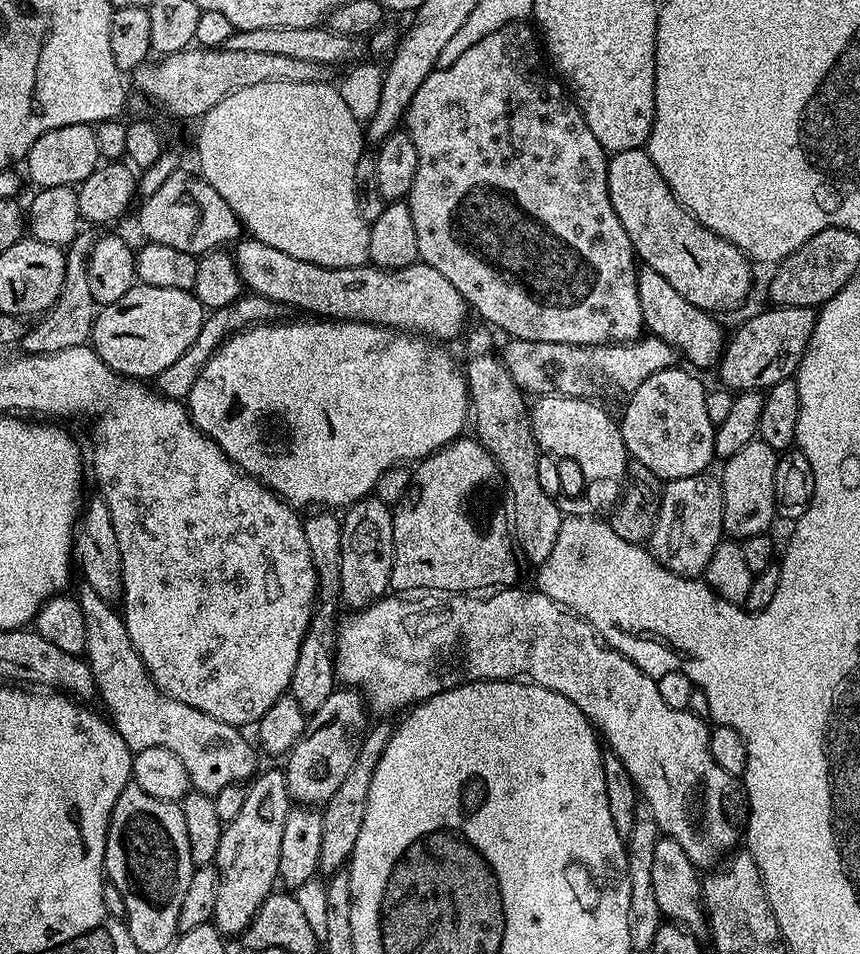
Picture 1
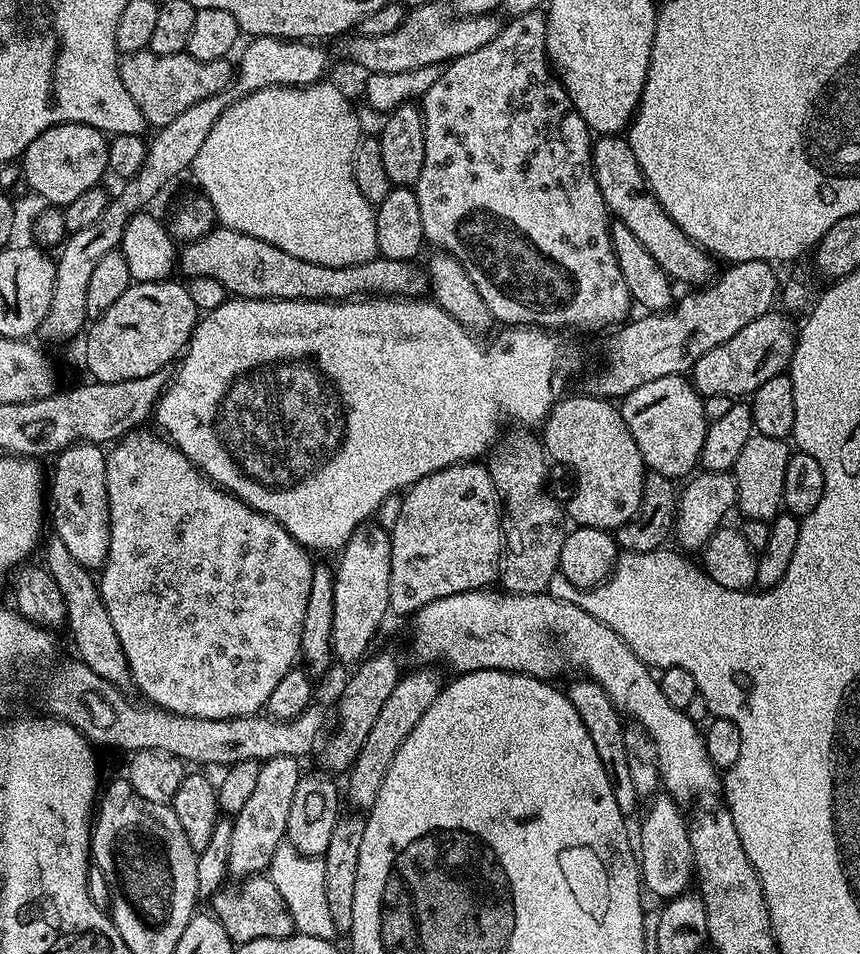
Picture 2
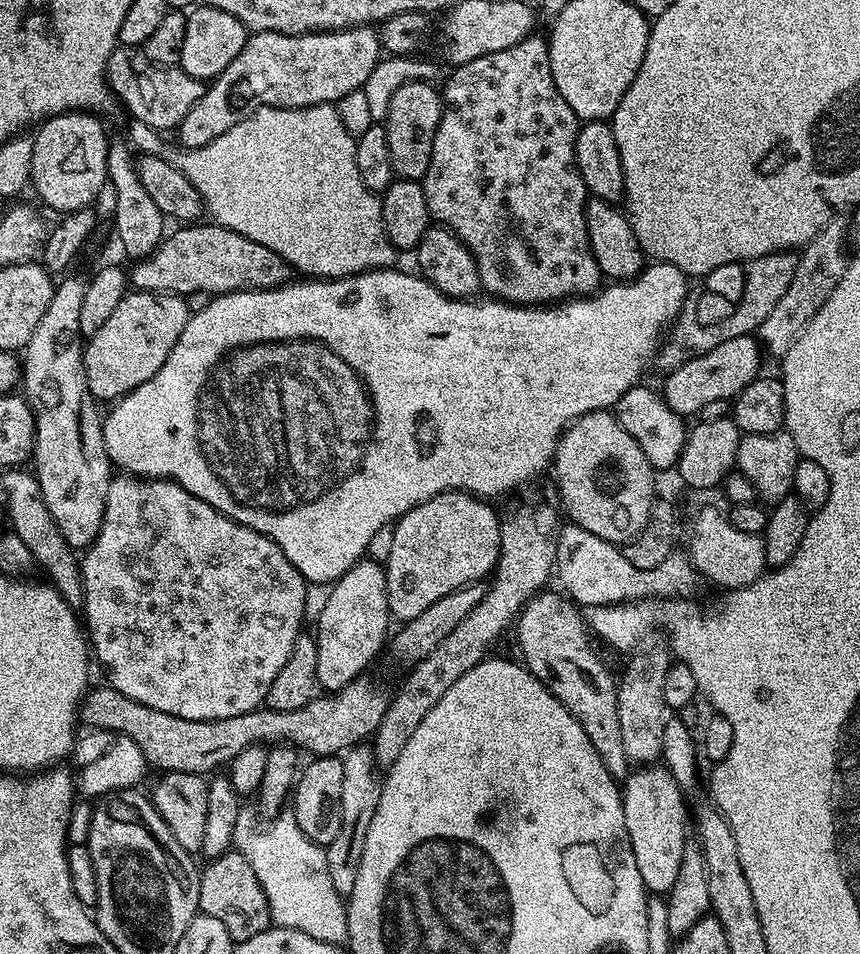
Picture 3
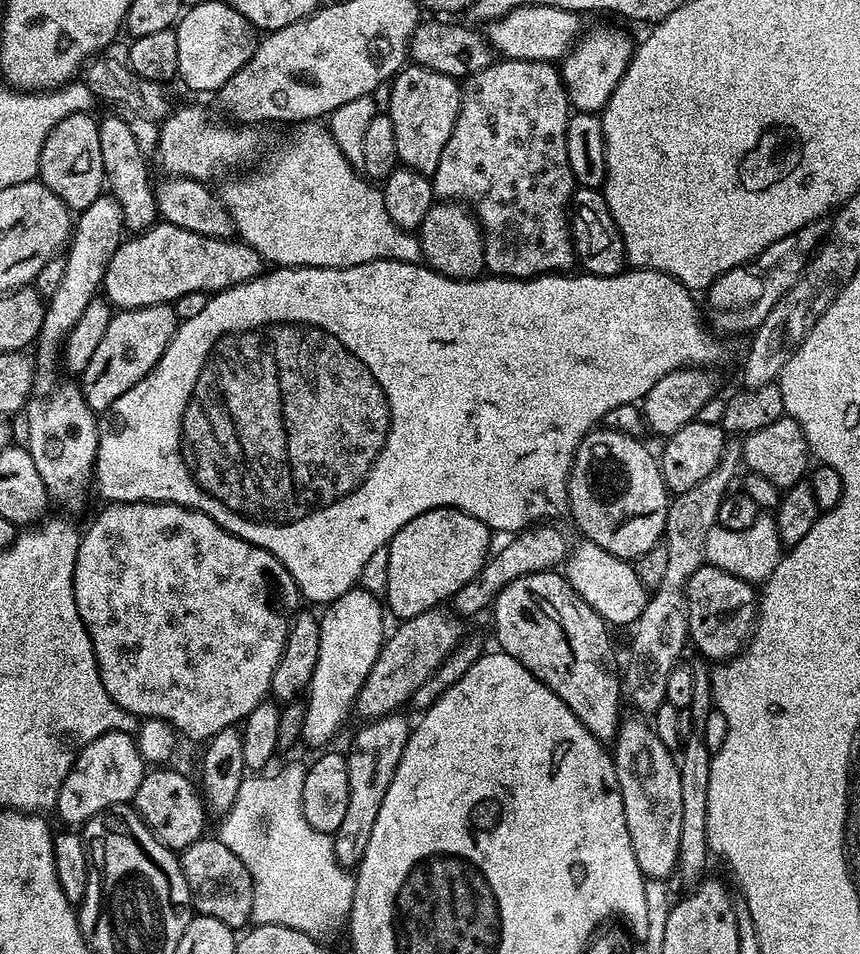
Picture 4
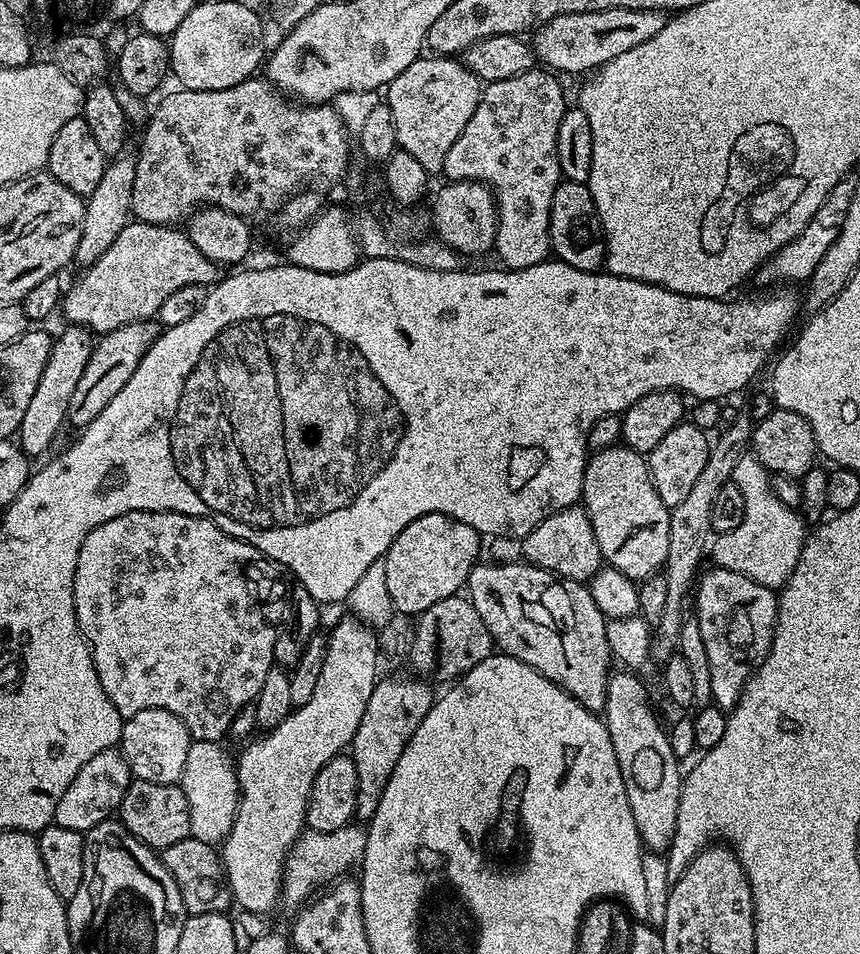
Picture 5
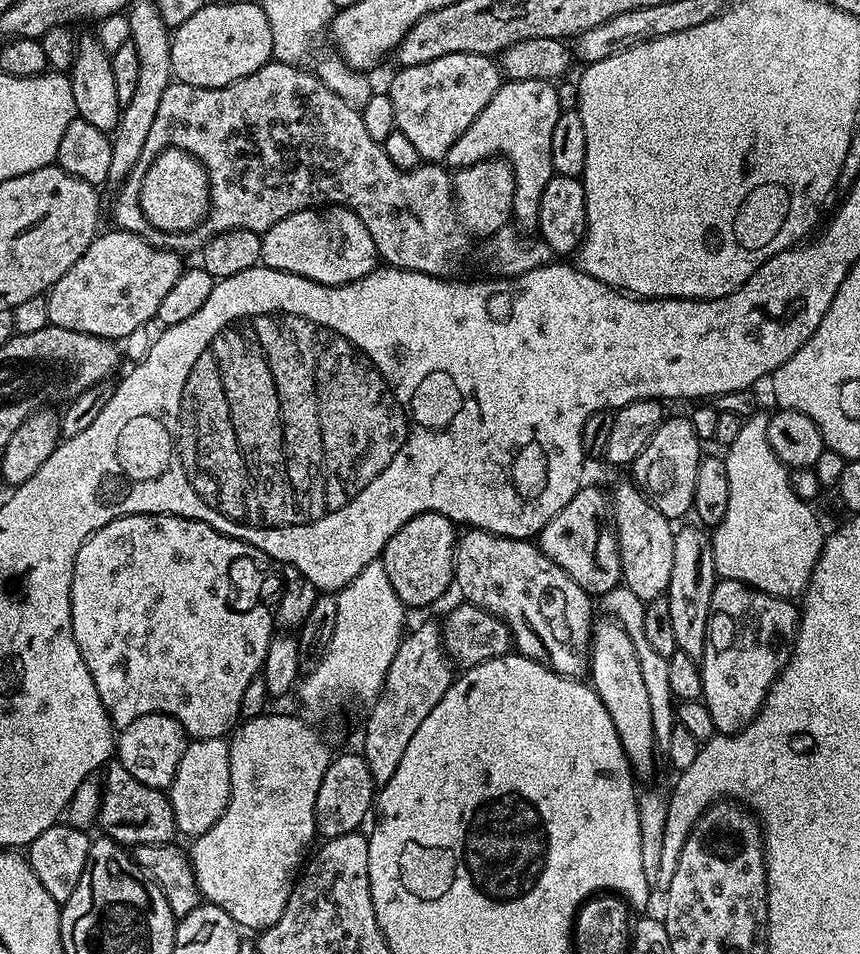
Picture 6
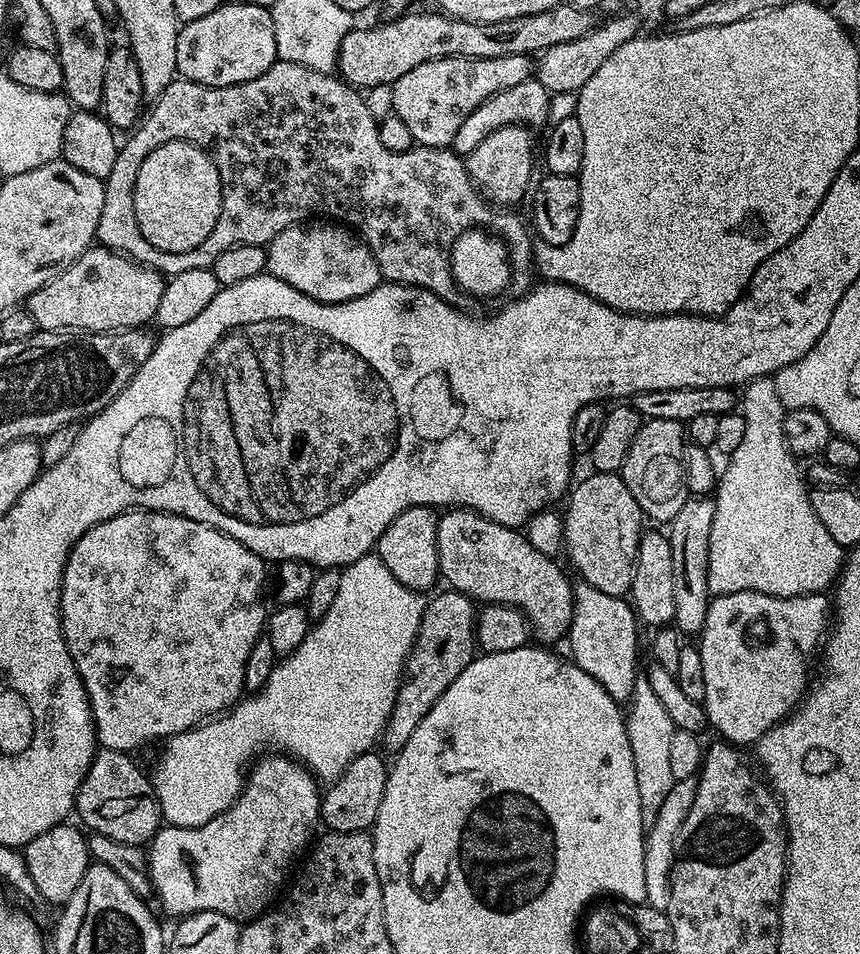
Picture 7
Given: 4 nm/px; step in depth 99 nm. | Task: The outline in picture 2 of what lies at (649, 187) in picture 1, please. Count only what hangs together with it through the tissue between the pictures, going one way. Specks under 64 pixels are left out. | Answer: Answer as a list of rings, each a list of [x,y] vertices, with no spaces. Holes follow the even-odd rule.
[[[600,134],[593,139],[592,169],[609,213],[622,226],[628,227],[638,238],[638,242],[642,242],[642,246],[646,246],[646,251],[654,257],[658,266],[662,266],[669,280],[677,285],[703,286],[713,279],[718,268],[717,261],[689,236],[682,234],[682,230],[670,218],[670,214],[666,214],[666,210],[662,210],[660,203],[652,197],[638,166],[638,158],[634,158],[634,150],[630,150],[623,135]]]

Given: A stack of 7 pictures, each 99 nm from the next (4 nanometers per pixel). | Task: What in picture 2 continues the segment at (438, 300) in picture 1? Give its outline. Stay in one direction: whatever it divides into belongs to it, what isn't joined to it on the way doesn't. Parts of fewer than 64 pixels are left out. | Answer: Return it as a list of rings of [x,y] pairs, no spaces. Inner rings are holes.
[[[216,226],[211,232],[206,233],[204,237],[197,240],[185,243],[178,252],[178,268],[182,273],[185,272],[185,277],[191,278],[197,276],[204,278],[209,276],[214,278],[214,282],[222,282],[224,289],[229,292],[233,297],[241,300],[330,300],[339,302],[342,300],[358,300],[367,297],[369,294],[372,296],[399,296],[401,298],[420,298],[429,291],[428,287],[428,273],[423,267],[419,268],[419,263],[410,260],[391,260],[385,256],[377,255],[376,259],[359,264],[358,266],[318,266],[318,262],[302,262],[302,258],[294,258],[294,254],[286,254],[286,250],[278,250],[278,246],[274,246],[270,242],[262,242],[262,238],[254,238],[250,234],[242,234],[238,230],[230,230],[223,226]]]

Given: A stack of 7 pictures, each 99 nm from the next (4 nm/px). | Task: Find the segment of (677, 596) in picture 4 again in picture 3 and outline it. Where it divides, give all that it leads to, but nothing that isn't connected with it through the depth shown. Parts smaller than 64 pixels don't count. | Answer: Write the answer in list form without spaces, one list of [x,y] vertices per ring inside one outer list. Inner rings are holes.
[[[652,644],[649,648],[637,647],[627,657],[629,660],[624,673],[618,676],[618,727],[622,730],[622,747],[626,749],[626,758],[632,766],[652,766],[662,757],[662,730],[666,730],[670,715],[665,697],[670,652],[661,644]]]

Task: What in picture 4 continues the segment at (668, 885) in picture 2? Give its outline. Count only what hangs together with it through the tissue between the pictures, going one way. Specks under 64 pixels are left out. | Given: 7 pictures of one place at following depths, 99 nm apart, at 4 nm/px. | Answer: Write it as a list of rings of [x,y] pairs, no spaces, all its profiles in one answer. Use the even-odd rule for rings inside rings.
[[[621,719],[620,729],[614,741],[614,759],[618,786],[622,794],[622,806],[626,810],[626,830],[630,830],[630,846],[634,846],[634,858],[640,867],[640,873],[650,880],[667,881],[668,875],[676,872],[676,863],[680,857],[680,839],[682,838],[682,778],[680,766],[673,749],[662,746],[655,727],[647,719]]]

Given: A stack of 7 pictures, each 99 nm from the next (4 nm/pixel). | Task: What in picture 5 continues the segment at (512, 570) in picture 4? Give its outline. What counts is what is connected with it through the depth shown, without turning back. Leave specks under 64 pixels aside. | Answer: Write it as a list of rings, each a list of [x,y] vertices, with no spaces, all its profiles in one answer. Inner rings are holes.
[[[580,506],[550,514],[550,518],[534,526],[534,530],[530,530],[530,534],[523,537],[522,544],[524,544],[523,559],[527,563],[545,568],[555,576],[588,582],[602,567],[598,538],[594,538],[594,526],[590,524],[588,513]]]

